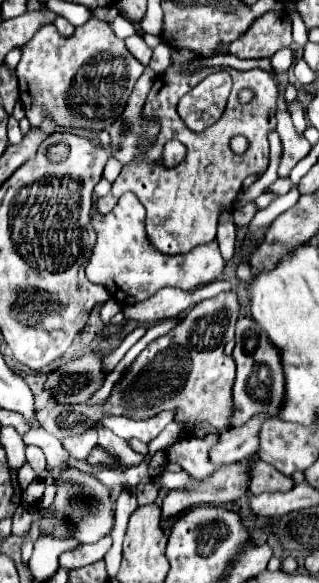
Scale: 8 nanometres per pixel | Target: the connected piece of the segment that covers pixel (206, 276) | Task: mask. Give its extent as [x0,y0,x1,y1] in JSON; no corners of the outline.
[85,192,225,306]

